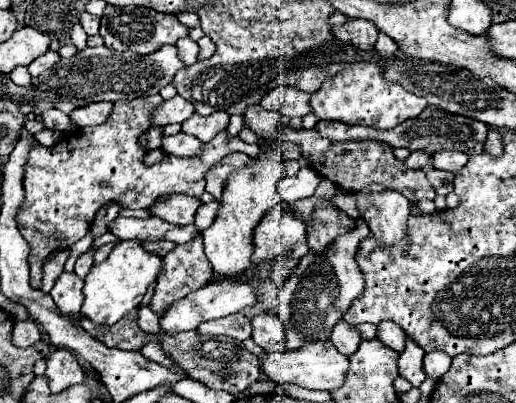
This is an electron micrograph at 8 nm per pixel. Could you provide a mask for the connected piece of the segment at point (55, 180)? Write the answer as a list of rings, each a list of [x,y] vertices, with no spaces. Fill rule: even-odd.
[[[146,96],[138,100],[118,100],[114,104],[112,116],[102,126],[82,128],[80,134],[62,138],[52,148],[40,144],[34,146],[30,158],[26,160],[24,172],[24,202],[18,210],[18,228],[24,240],[30,244],[30,286],[40,288],[42,284],[42,264],[50,252],[58,248],[68,248],[78,242],[86,232],[96,212],[108,202],[120,202],[132,210],[150,208],[160,196],[166,194],[204,194],[204,174],[206,170],[220,162],[230,152],[244,152],[248,156],[258,156],[258,144],[246,144],[240,138],[228,138],[228,132],[214,136],[214,140],[202,146],[200,156],[178,158],[168,156],[154,166],[144,166],[146,148],[140,146],[138,138],[148,130],[148,114],[162,104],[162,96]]]

